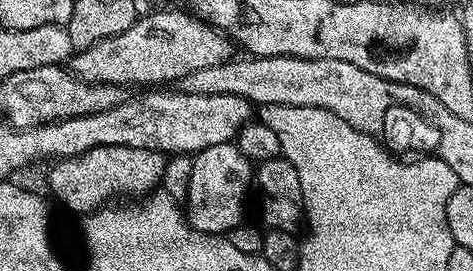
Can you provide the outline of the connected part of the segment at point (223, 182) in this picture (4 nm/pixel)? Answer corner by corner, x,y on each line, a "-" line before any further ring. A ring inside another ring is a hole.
226,141
205,147
194,154
185,198
185,220
197,231
226,235
233,227
244,224
243,208
247,205
247,188
253,185
253,165
235,143

